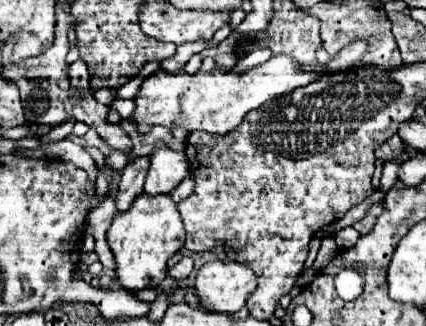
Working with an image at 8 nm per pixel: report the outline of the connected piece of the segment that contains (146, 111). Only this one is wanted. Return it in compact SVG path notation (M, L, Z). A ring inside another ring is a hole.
M354 41L346 45L340 53L338 59L332 59L328 67L320 73L304 73L296 69L296 63L288 55L276 55L270 61L246 71L246 73L222 73L220 69L214 69L210 73L168 73L158 69L150 77L146 77L134 97L136 109L130 115L132 121L136 123L136 129L140 133L148 133L154 125L164 125L164 127L180 127L186 129L188 133L192 131L208 131L216 135L224 135L240 125L244 115L252 109L258 109L262 103L270 101L272 97L280 97L284 93L294 91L300 85L308 85L308 81L314 81L318 77L324 77L328 73L340 71L340 69L350 69L360 65L360 57L366 53L364 41Z

